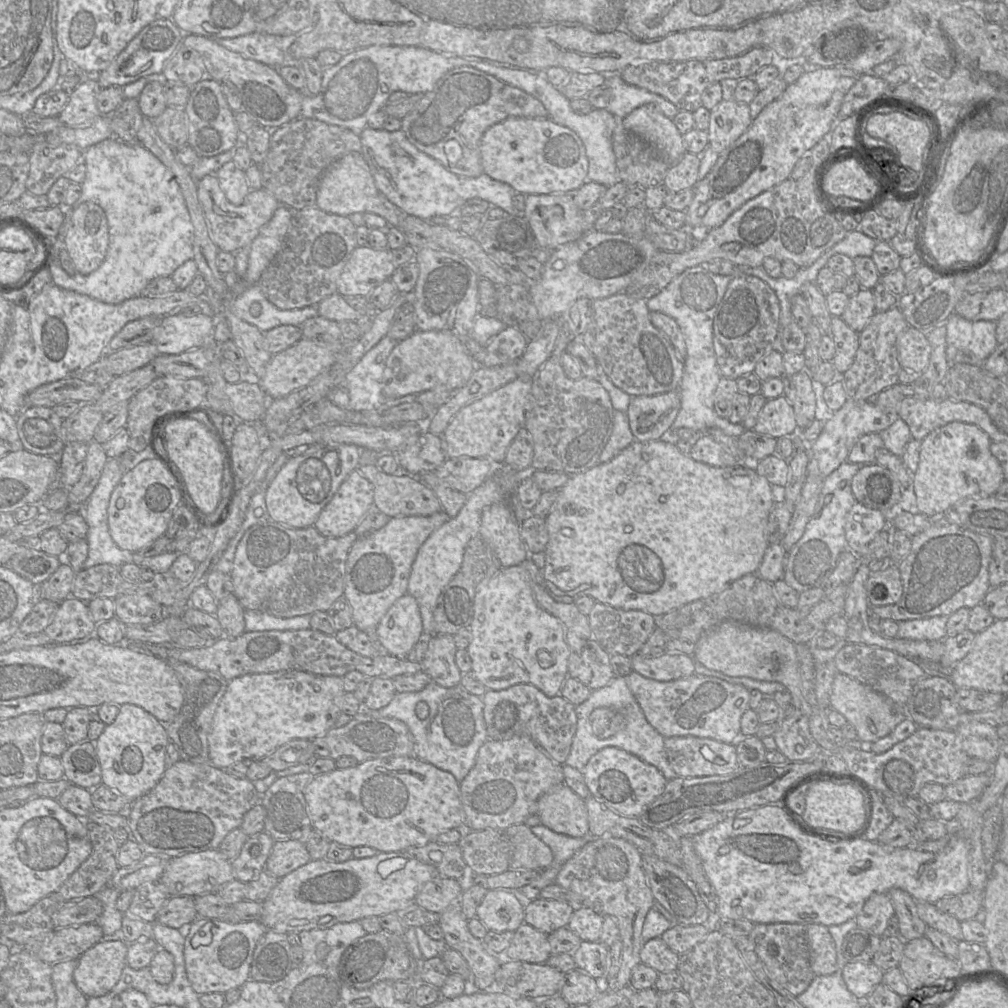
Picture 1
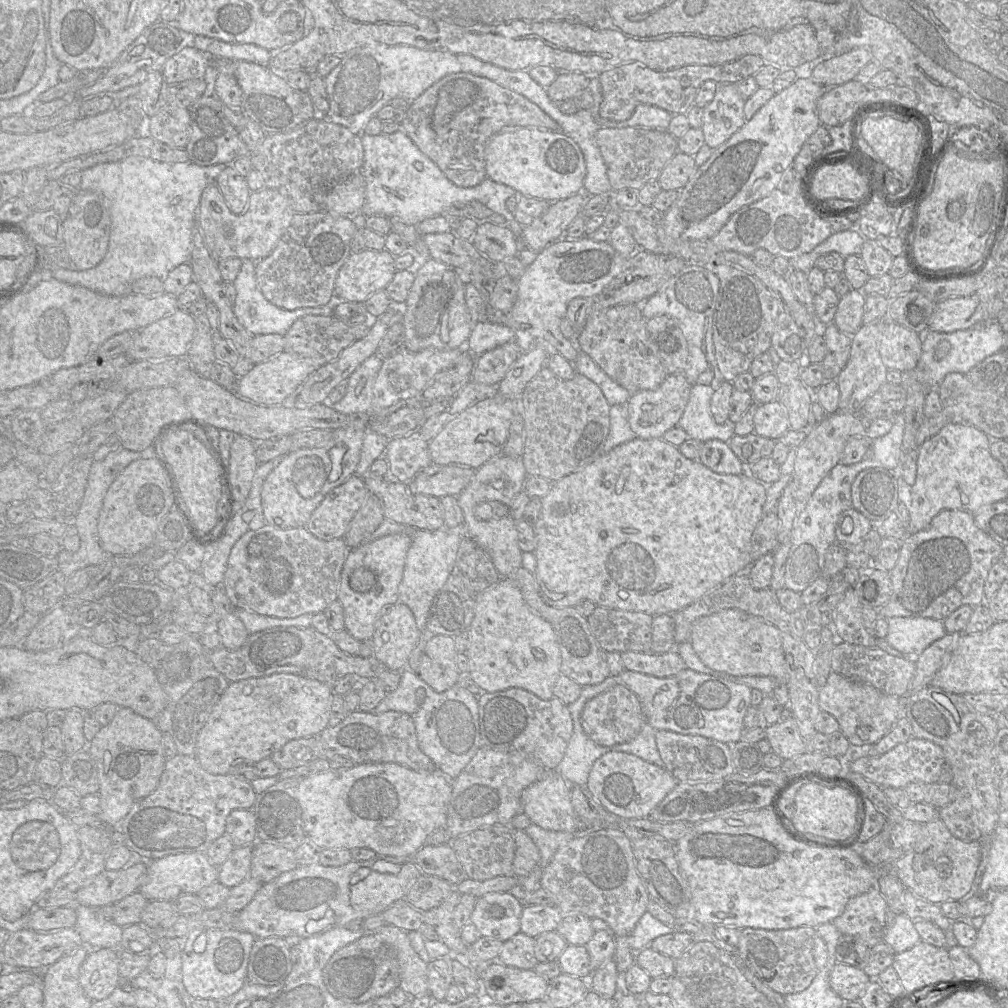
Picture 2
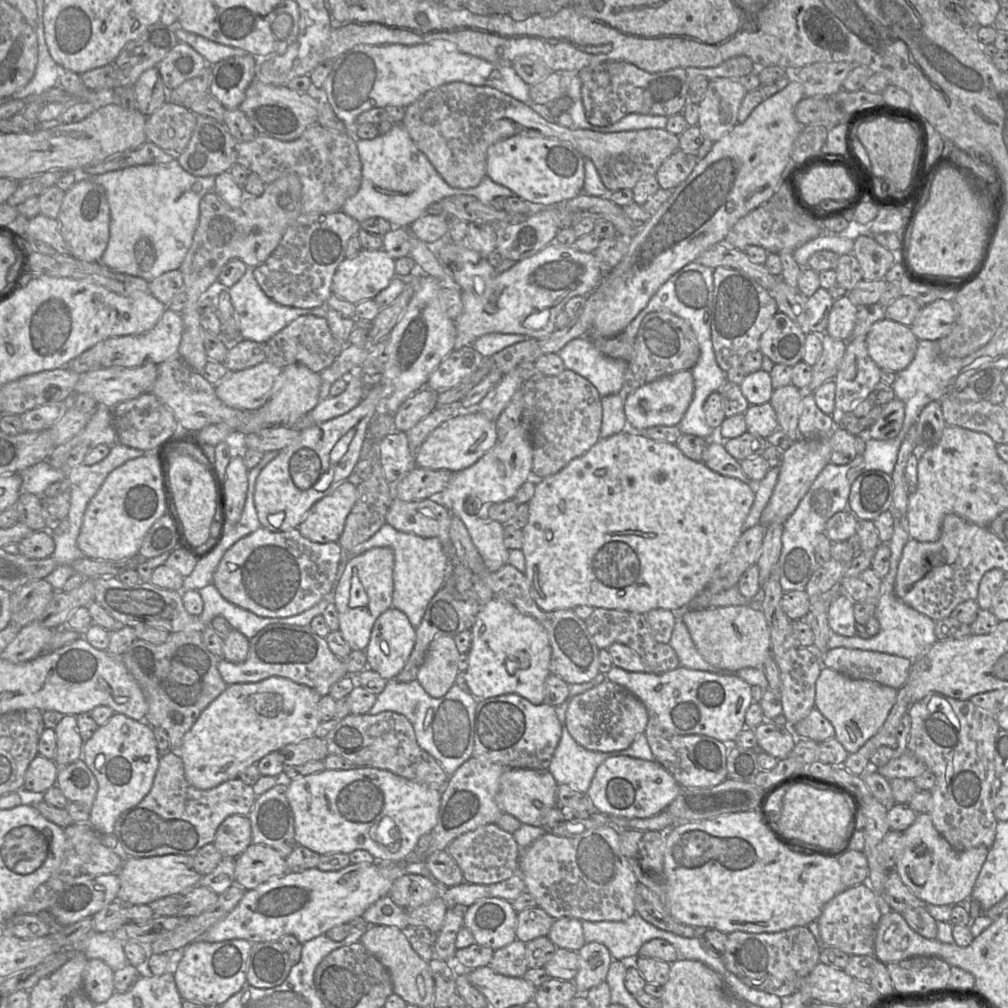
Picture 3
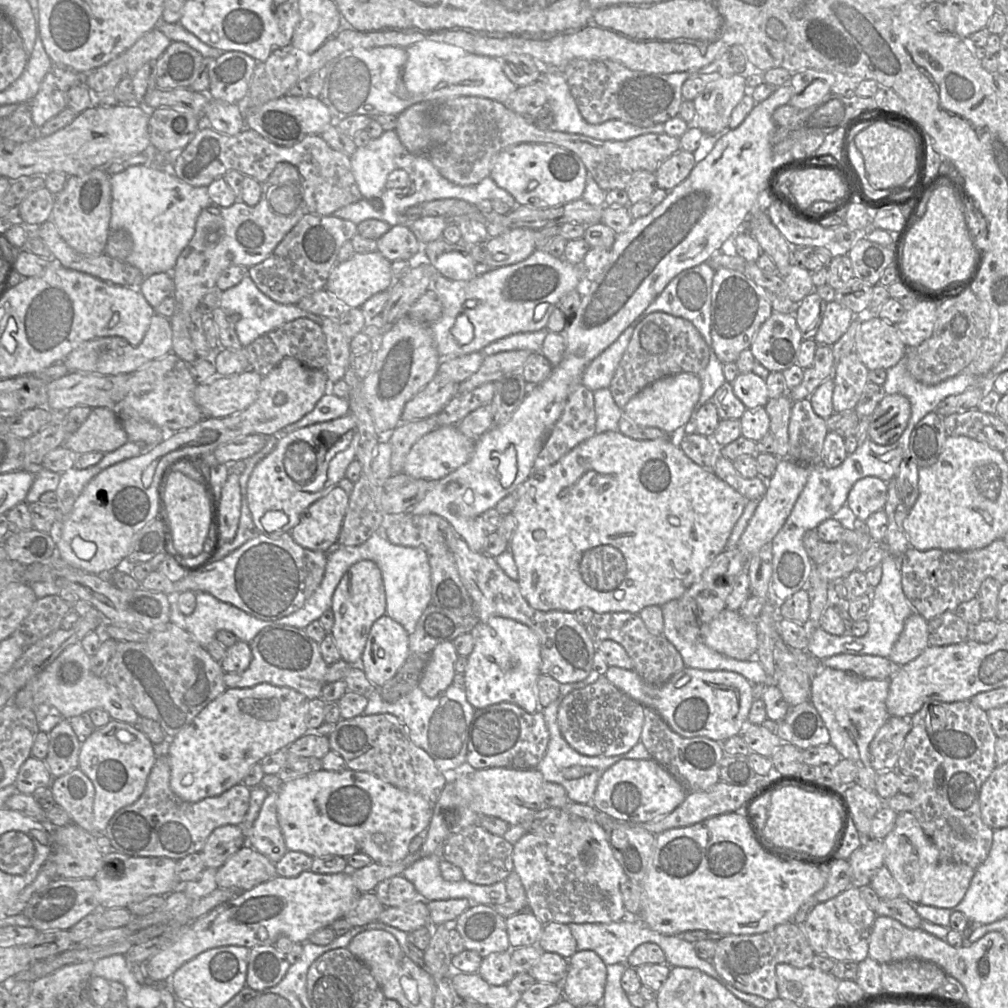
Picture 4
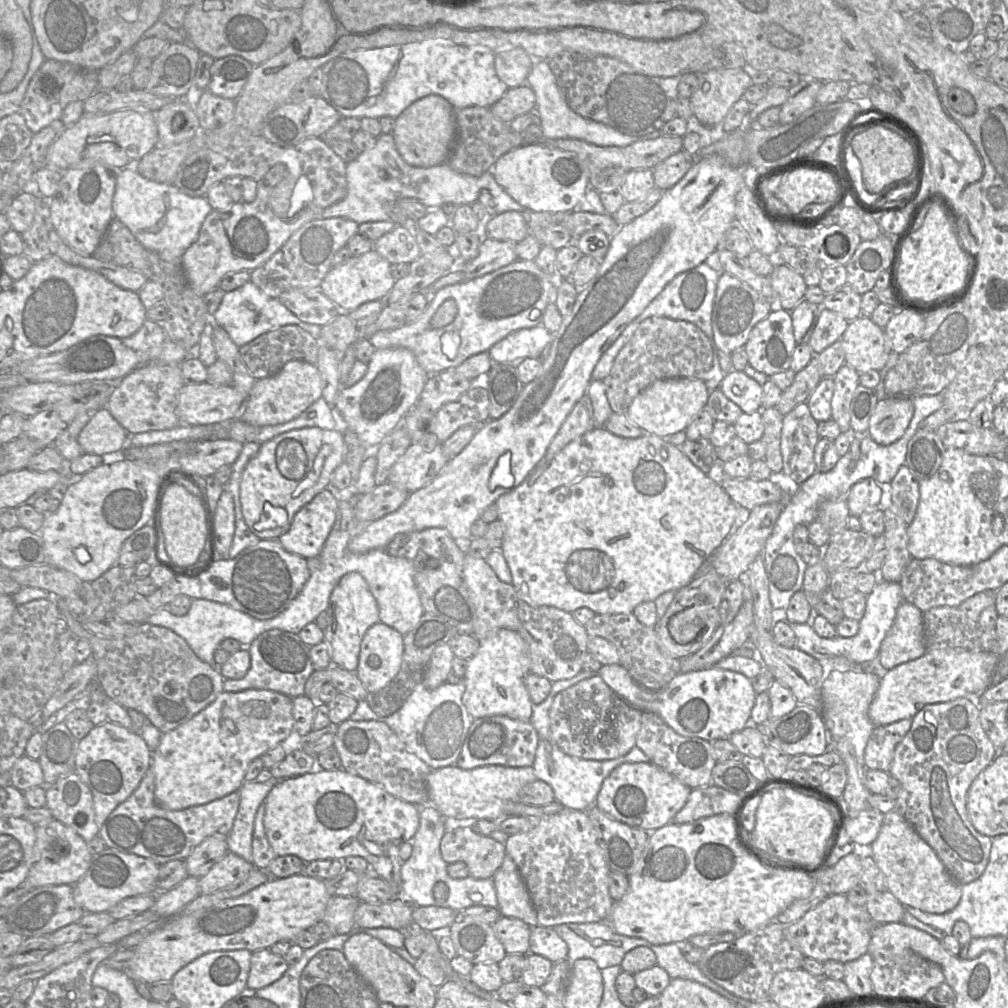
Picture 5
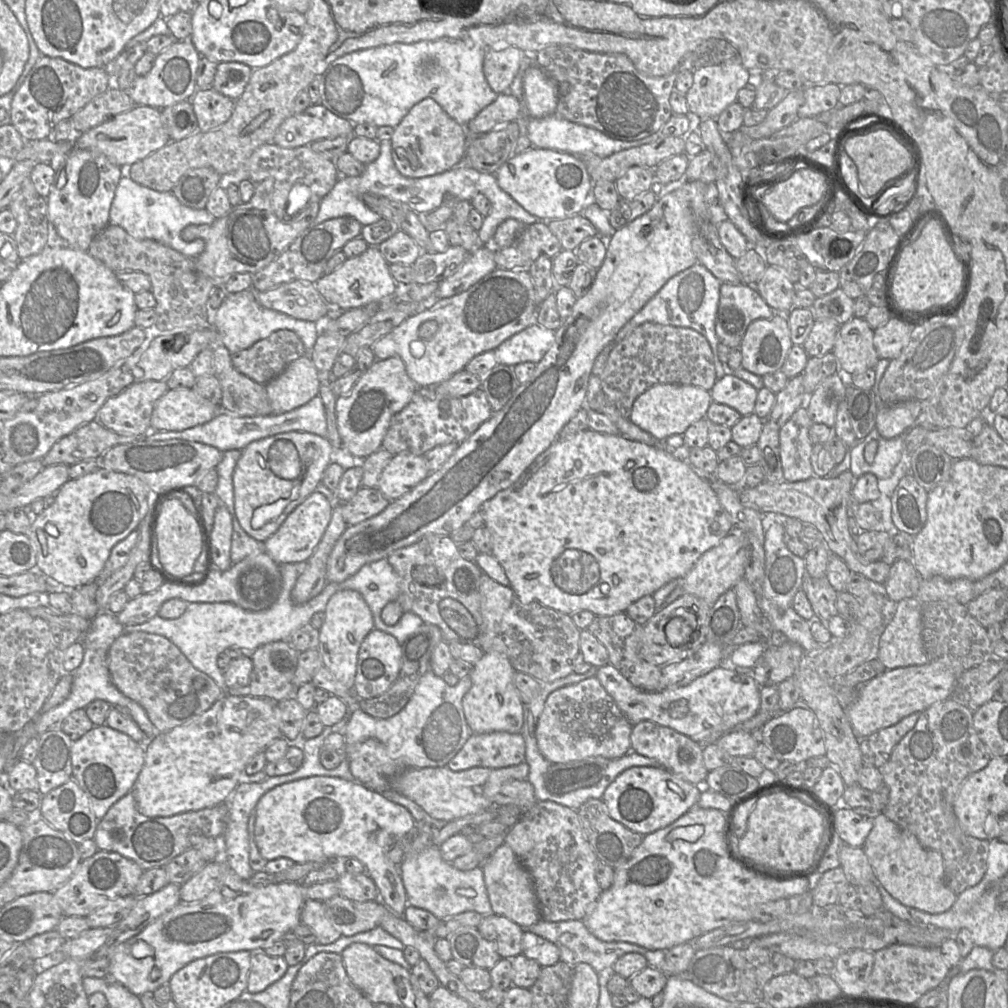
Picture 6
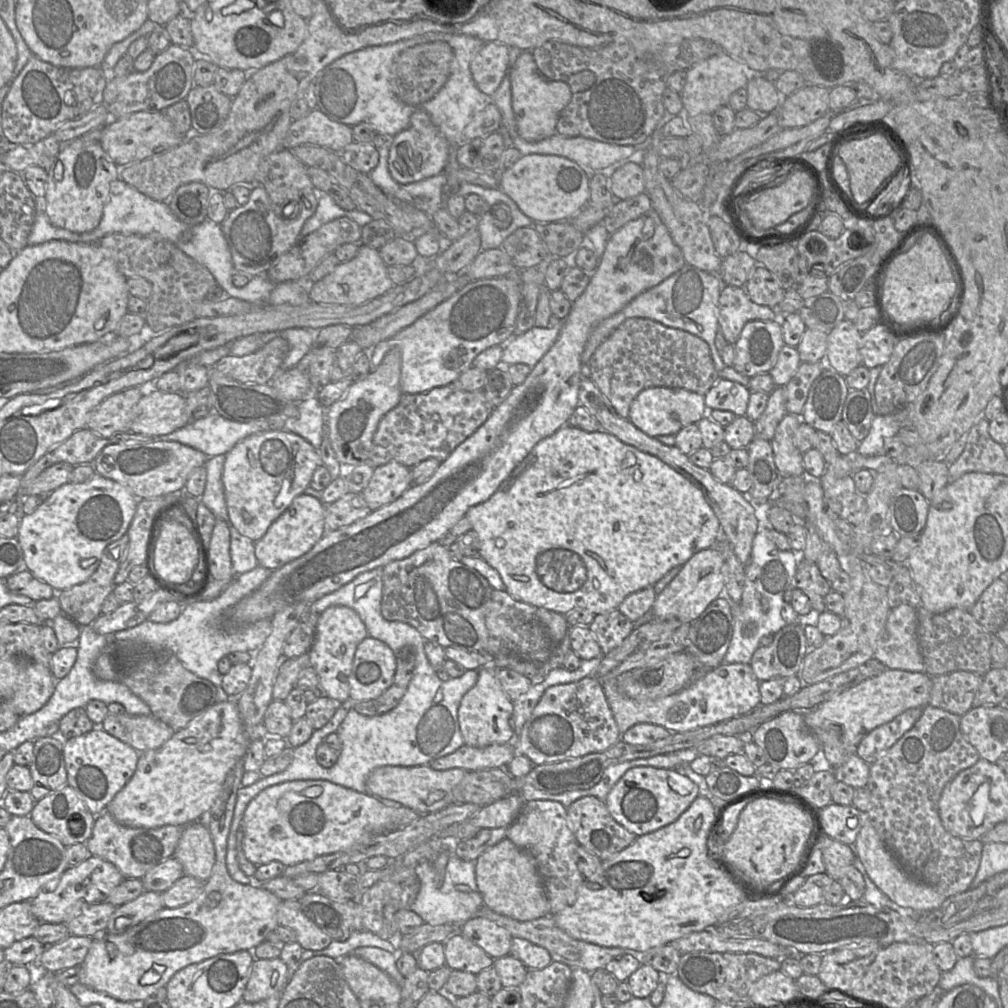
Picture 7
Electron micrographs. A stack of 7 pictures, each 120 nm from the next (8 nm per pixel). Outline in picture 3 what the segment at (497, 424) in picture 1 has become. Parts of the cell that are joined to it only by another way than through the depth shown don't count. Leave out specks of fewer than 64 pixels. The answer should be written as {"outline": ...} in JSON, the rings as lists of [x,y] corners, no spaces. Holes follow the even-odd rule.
{"outline":[[[466,408],[430,433],[415,454],[415,464],[425,469],[445,469],[456,473],[476,463],[497,442],[496,421],[489,420],[474,408]]]}

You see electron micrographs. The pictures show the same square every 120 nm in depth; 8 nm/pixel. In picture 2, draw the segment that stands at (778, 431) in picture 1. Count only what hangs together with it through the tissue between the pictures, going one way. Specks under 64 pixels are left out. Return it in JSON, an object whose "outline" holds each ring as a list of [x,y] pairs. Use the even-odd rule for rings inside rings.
{"outline":[[[778,400],[759,405],[753,421],[753,433],[771,440],[790,429],[787,409]]]}

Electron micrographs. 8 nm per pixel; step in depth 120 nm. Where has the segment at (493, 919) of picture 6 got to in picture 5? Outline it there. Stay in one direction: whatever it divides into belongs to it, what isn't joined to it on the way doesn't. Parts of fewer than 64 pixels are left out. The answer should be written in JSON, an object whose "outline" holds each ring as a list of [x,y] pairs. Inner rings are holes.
{"outline":[[[501,916],[491,926],[506,954],[529,953],[531,927],[527,923],[518,918]]]}

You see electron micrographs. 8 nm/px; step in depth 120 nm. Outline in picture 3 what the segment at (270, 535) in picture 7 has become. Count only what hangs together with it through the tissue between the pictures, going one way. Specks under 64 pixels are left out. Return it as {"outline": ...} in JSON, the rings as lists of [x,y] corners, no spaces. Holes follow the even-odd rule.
{"outline":[[[343,481],[332,493],[316,502],[297,529],[312,542],[337,542],[357,499],[357,487]]]}

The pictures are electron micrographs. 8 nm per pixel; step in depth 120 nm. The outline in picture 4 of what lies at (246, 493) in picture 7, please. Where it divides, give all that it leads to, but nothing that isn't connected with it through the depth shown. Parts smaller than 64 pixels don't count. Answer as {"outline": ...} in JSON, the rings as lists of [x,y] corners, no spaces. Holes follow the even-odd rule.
{"outline":[[[349,413],[335,420],[316,423],[279,436],[275,448],[254,467],[247,483],[248,507],[259,533],[277,536],[290,532],[312,503],[324,497],[345,478],[348,465],[356,459],[358,442],[356,420]]]}

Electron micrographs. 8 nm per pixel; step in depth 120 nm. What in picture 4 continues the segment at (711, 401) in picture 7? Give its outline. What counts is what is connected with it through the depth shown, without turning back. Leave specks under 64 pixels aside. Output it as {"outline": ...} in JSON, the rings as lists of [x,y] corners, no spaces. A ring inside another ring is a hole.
{"outline":[[[753,372],[738,374],[731,385],[735,396],[748,410],[764,408],[769,401],[766,381]]]}

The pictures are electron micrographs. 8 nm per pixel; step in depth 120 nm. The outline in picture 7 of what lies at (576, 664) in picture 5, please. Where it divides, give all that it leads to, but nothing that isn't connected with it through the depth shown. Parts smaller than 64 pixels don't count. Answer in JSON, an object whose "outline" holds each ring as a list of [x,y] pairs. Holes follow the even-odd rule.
{"outline":[[[493,589],[490,605],[486,610],[488,641],[486,656],[489,659],[518,658],[532,663],[539,671],[540,678],[562,667],[567,653],[572,650],[567,635],[560,642],[555,642],[545,627],[536,619],[538,607],[515,600],[507,591]]]}

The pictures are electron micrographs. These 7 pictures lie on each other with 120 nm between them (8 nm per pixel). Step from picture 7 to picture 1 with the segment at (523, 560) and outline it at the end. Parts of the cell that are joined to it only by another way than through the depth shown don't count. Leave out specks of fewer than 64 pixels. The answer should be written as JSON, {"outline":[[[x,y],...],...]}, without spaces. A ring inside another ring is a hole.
{"outline":[[[635,440],[610,461],[570,476],[564,486],[557,490],[557,499],[545,517],[549,541],[544,551],[543,586],[557,602],[575,603],[580,597],[590,596],[596,602],[617,609],[640,610],[656,618],[661,617],[687,603],[719,593],[741,577],[757,572],[769,546],[766,539],[768,517],[775,503],[775,495],[783,495],[783,490],[784,487],[772,486],[766,478],[748,467],[714,467],[682,454],[673,443]]]}

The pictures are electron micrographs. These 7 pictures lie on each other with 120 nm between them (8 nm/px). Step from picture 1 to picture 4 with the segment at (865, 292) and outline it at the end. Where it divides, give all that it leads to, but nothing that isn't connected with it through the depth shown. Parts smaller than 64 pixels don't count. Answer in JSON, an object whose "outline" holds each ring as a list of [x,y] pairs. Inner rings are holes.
{"outline":[[[838,302],[827,303],[814,340],[818,345],[832,346],[847,331],[854,317],[855,315],[850,309]]]}

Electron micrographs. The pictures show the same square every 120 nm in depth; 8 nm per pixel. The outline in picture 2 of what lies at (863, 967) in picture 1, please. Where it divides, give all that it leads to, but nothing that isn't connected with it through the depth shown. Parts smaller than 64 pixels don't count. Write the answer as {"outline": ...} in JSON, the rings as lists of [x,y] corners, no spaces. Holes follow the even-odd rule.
{"outline":[[[837,963],[830,975],[831,988],[844,1001],[859,1000],[871,980],[859,966],[843,963]]]}

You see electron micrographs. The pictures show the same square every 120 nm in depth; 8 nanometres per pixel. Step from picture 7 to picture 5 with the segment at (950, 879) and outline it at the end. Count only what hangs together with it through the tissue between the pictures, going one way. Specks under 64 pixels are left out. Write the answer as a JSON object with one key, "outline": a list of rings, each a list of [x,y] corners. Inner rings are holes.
{"outline":[[[957,698],[949,702],[926,705],[913,718],[909,731],[896,745],[888,770],[901,784],[895,809],[935,851],[949,875],[961,885],[979,878],[989,861],[992,838],[979,833],[971,824],[966,803],[974,779],[996,757],[995,748],[980,722],[976,698]]]}

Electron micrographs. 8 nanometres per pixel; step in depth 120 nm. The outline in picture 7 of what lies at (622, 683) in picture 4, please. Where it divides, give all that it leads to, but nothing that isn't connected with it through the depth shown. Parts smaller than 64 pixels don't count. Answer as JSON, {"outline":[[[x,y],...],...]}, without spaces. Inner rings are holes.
{"outline":[[[724,662],[682,691],[656,700],[635,700],[625,696],[618,688],[616,678],[602,681],[603,691],[621,735],[639,723],[654,724],[671,733],[679,733],[745,715],[761,705],[759,684],[750,664]]]}

